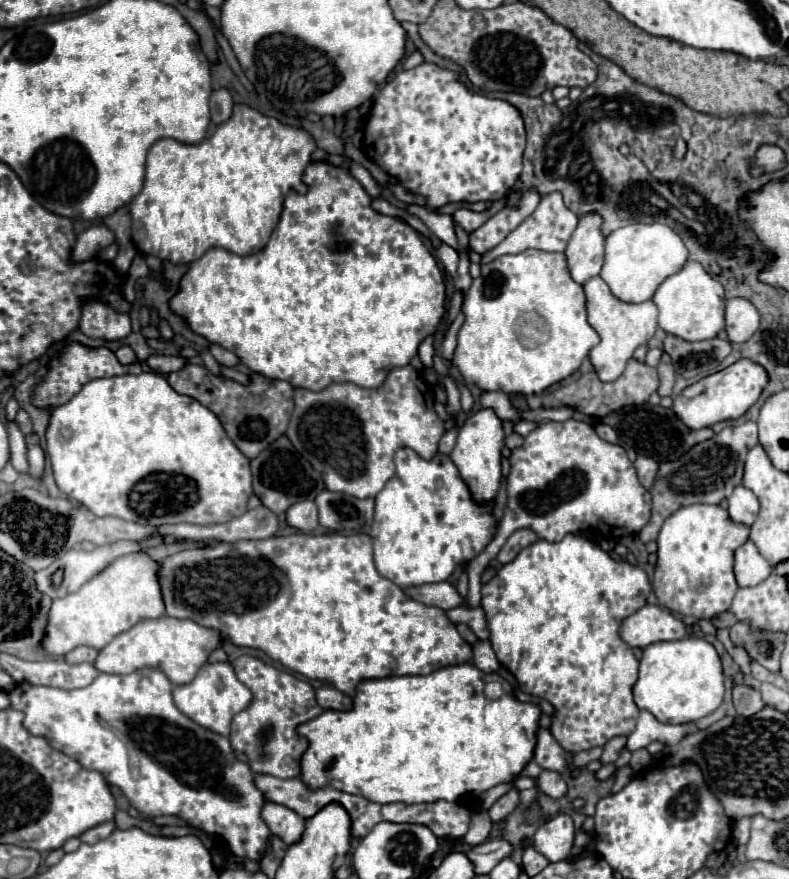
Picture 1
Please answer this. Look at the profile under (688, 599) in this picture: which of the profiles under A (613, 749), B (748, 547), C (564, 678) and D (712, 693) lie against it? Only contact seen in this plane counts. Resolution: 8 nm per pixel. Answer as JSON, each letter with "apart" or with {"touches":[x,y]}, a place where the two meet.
{"A":"apart","B":{"touches":[733,564]},"C":{"touches":[651,586]},"D":"apart"}

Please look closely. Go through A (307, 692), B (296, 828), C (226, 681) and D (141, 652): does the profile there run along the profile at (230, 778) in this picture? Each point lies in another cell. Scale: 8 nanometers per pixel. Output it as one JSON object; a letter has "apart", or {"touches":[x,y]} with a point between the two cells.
{"A":{"touches":[230,745]},"B":{"touches":[264,819]},"C":{"touches":[191,718]},"D":{"touches":[137,670]}}

